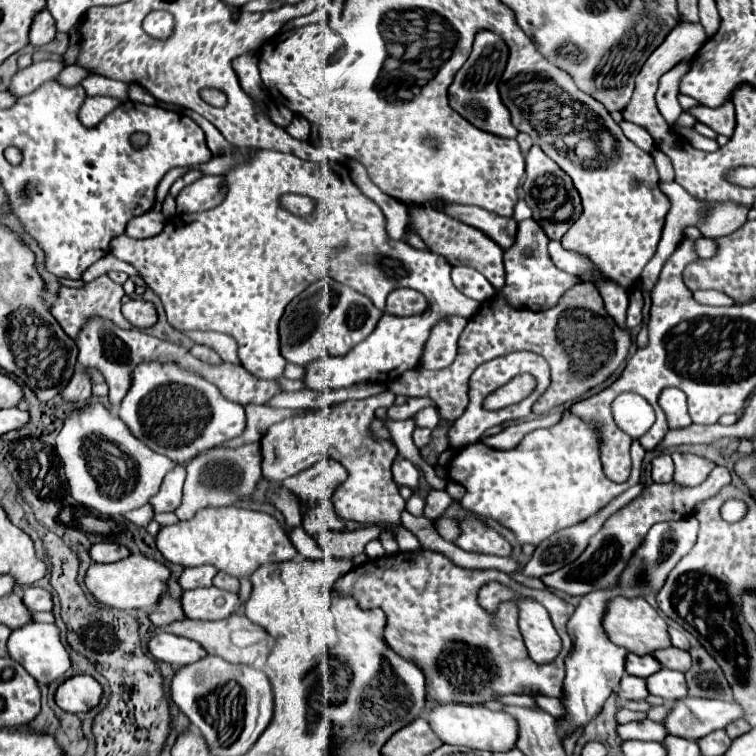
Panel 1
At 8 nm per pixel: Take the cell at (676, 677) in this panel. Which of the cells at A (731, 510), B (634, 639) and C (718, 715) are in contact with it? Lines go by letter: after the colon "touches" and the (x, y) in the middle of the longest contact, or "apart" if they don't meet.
A: apart
B: apart
C: touches (679, 698)

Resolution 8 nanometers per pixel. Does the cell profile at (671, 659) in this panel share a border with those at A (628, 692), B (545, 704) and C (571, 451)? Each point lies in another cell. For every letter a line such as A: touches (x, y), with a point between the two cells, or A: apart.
A: apart
B: apart
C: apart

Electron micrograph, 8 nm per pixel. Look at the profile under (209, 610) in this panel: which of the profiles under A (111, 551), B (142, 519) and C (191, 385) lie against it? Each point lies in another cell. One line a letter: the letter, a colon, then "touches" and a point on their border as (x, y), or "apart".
A: apart
B: apart
C: apart

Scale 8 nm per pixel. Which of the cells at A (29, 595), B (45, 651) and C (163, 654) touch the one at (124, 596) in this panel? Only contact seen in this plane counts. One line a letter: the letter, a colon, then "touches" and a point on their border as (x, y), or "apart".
A: apart
B: apart
C: apart

